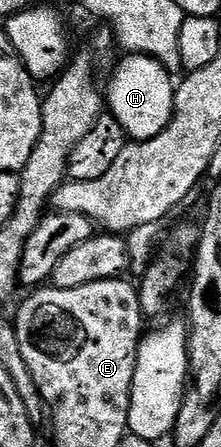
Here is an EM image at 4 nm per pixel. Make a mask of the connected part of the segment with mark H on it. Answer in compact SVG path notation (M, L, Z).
M130 53L121 58L111 70L112 78L106 81L106 109L111 117L118 119L132 141L145 141L168 128L176 98L174 77L153 57Z

